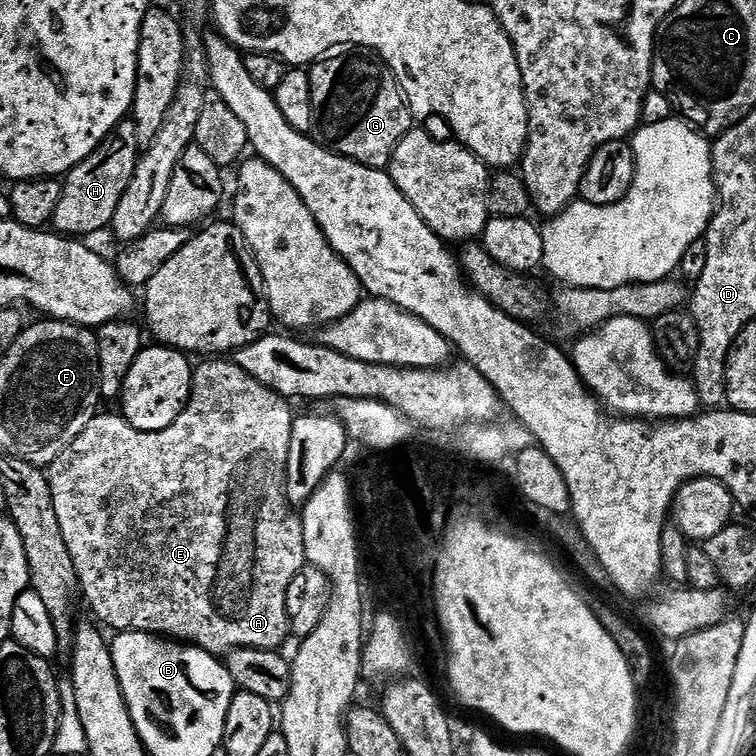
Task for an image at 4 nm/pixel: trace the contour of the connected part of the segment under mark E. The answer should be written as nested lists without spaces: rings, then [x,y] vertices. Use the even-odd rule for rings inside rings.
[[[208,358],[205,360],[208,360],[205,364],[199,365],[197,363],[195,365],[192,374],[192,393],[190,394],[190,398],[186,402],[182,414],[178,414],[175,422],[170,426],[166,426],[166,430],[139,432],[138,429],[133,428],[124,419],[123,415],[104,416],[104,414],[98,414],[88,423],[86,430],[82,430],[82,434],[78,434],[78,438],[74,438],[74,442],[70,442],[70,446],[66,446],[66,450],[62,450],[62,454],[58,454],[54,458],[54,462],[47,465],[46,468],[46,475],[50,482],[50,494],[54,498],[54,514],[58,514],[58,526],[62,530],[63,540],[66,541],[66,550],[70,550],[70,558],[74,562],[76,582],[79,591],[82,593],[82,600],[85,600],[92,607],[93,614],[97,616],[95,619],[105,629],[116,628],[115,631],[117,633],[150,632],[161,638],[171,638],[177,642],[183,642],[189,646],[198,648],[201,648],[203,644],[208,644],[208,636],[212,636],[212,612],[224,612],[224,608],[244,608],[244,592],[248,592],[248,576],[252,576],[252,516],[256,516],[256,504],[260,504],[260,492],[264,492],[264,484],[272,484],[272,480],[276,480],[276,476],[280,476],[280,468],[288,468],[290,430],[292,429],[294,419],[294,412],[288,409],[289,401],[285,397],[272,392],[266,386],[262,386],[262,382],[250,378],[250,374],[246,374],[246,370],[242,370],[231,359]]]

